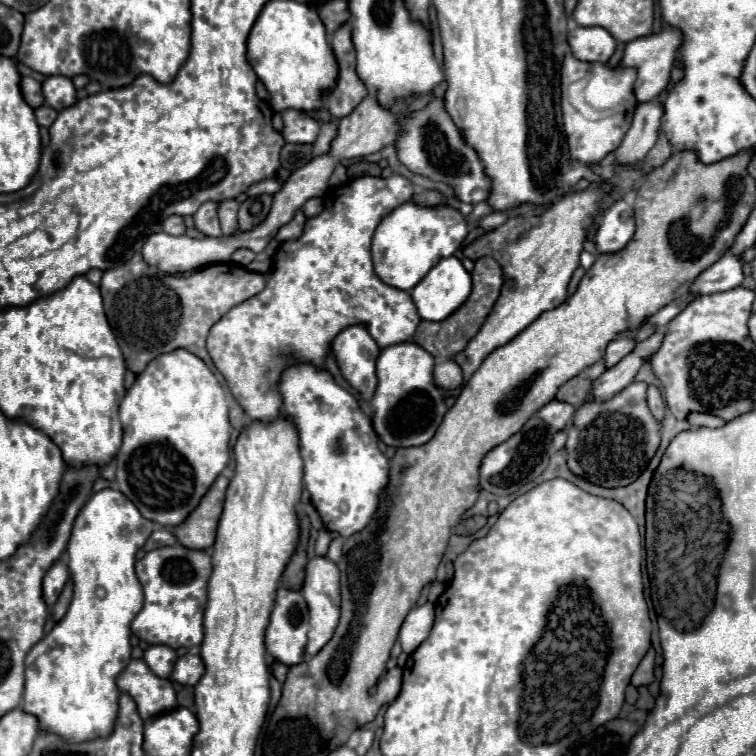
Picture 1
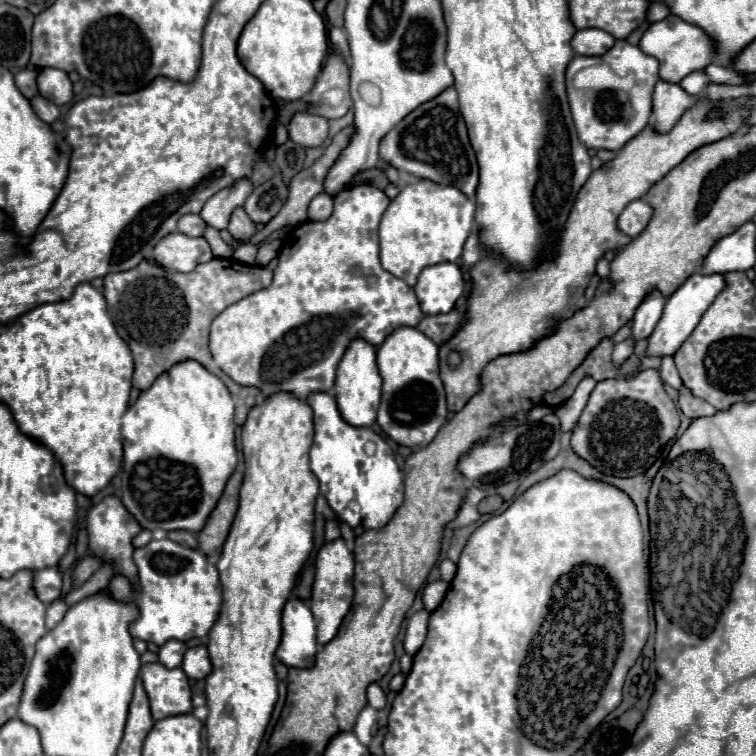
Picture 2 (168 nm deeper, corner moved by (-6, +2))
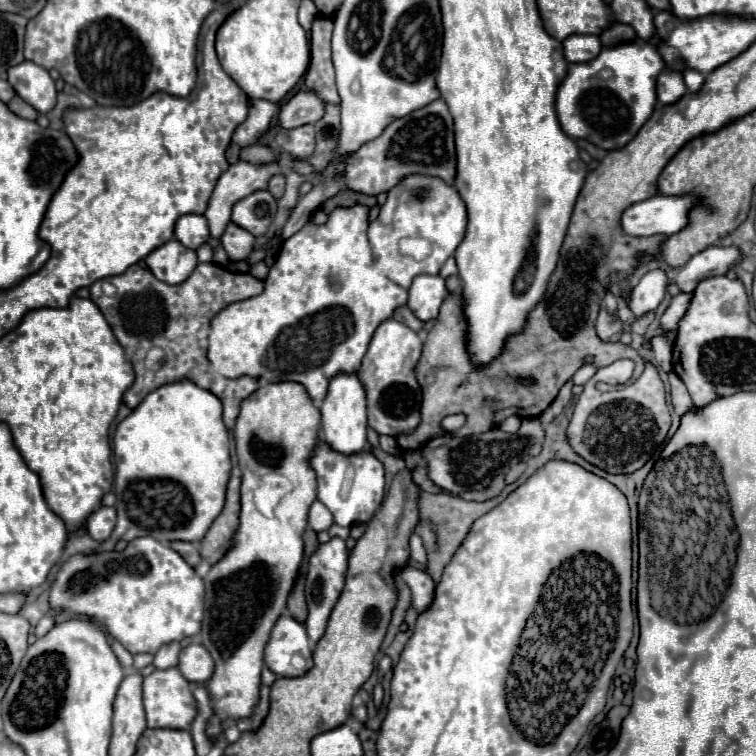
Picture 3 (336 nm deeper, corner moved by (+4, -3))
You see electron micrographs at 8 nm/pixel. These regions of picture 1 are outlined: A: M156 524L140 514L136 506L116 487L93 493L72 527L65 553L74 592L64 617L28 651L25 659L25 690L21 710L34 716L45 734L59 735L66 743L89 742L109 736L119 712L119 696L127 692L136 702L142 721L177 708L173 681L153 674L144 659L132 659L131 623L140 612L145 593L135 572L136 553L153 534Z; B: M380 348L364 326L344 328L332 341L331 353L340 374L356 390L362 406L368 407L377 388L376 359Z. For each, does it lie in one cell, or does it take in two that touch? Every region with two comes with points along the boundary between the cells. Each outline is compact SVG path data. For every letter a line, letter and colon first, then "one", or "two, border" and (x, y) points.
A: two, border (132, 659), (117, 676), (116, 684), (121, 692)
B: one

